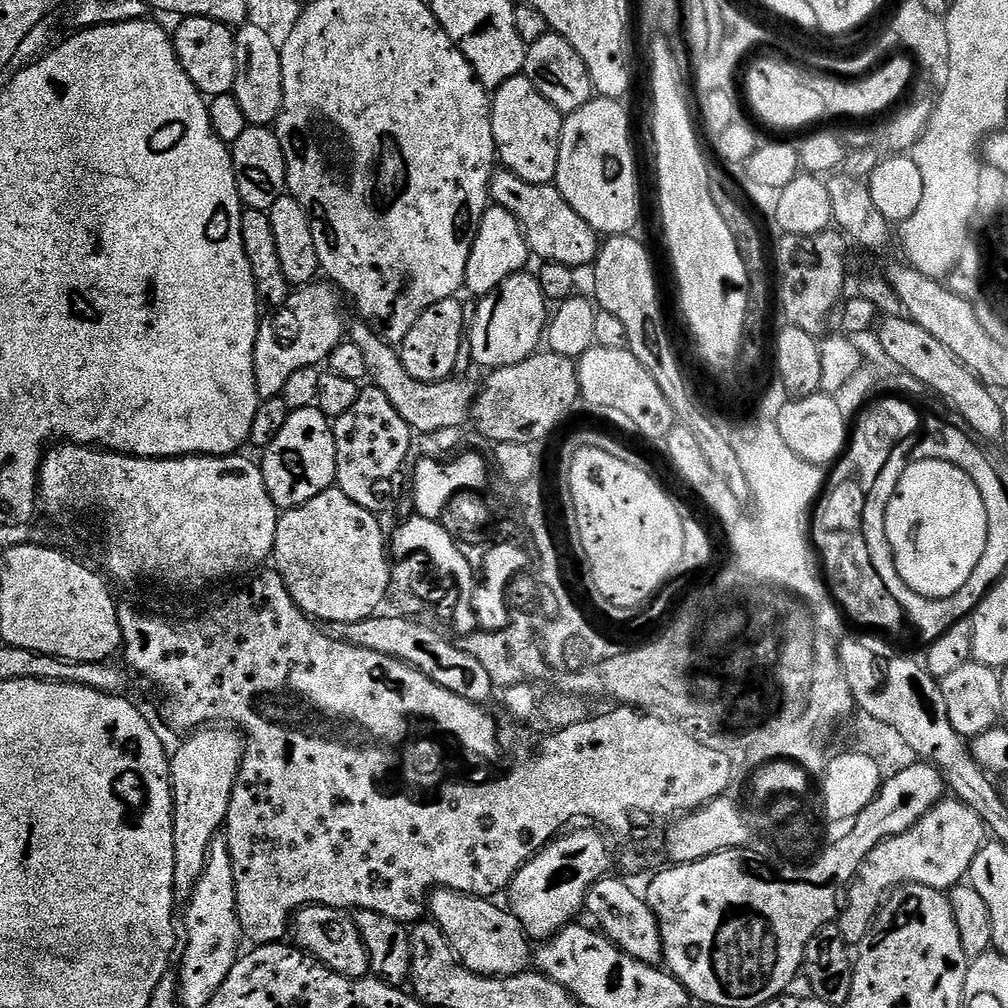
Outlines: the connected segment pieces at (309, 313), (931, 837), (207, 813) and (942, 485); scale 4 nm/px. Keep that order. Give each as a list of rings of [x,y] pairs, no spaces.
[[[320,283],[297,287],[281,308],[261,319],[254,350],[254,382],[261,400],[281,395],[290,374],[297,370],[323,365],[345,339],[346,324],[344,328],[340,317],[341,293],[331,283]]]
[[[944,798],[917,824],[910,826],[910,830],[874,846],[847,889],[846,907],[838,920],[842,938],[846,938],[850,946],[859,946],[872,928],[872,922],[886,897],[901,885],[921,884],[940,892],[955,888],[967,877],[971,863],[984,847],[984,832],[986,836],[984,820],[974,810],[960,800]]]
[[[201,726],[187,737],[188,740],[170,756],[172,773],[172,825],[174,826],[174,894],[177,901],[187,902],[202,878],[202,870],[208,861],[208,849],[223,829],[230,810],[230,798],[234,794],[240,764],[244,761],[243,735],[232,726]]]
[[[912,460],[907,470],[902,474],[901,482],[894,493],[894,498],[890,499],[890,504],[886,509],[886,537],[890,540],[890,546],[894,552],[894,562],[897,563],[898,574],[902,576],[902,581],[906,586],[930,599],[950,598],[956,591],[962,590],[966,580],[970,578],[974,568],[978,565],[978,560],[982,558],[982,552],[987,544],[987,514],[985,503],[982,502],[984,495],[978,494],[978,486],[974,486],[974,481],[967,476],[963,470],[958,470],[958,466],[950,466],[950,462],[938,462],[937,460]]]

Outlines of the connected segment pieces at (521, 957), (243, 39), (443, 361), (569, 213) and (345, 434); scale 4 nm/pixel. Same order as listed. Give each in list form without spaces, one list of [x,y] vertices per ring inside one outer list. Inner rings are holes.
[[[437,888],[430,897],[430,916],[448,939],[448,945],[452,947],[452,953],[457,960],[461,960],[474,974],[513,976],[519,972],[529,971],[534,960],[533,945],[530,943],[528,935],[524,933],[522,922],[518,922],[518,918],[507,907],[499,908],[496,902],[488,898],[468,896],[465,892],[455,892],[449,888]]]
[[[245,22],[235,29],[236,41],[234,42],[234,54],[238,58],[238,74],[232,87],[238,106],[242,106],[242,114],[246,114],[249,125],[272,126],[280,117],[282,110],[282,58],[280,48],[270,42],[269,36],[260,27]]]
[[[453,298],[434,302],[430,310],[426,310],[410,326],[410,334],[398,346],[398,355],[402,366],[406,366],[406,374],[423,384],[433,384],[439,380],[447,380],[455,370],[458,350],[466,339],[466,323],[463,303]]]
[[[500,170],[492,177],[490,196],[495,207],[505,208],[514,214],[533,257],[541,256],[541,261],[558,263],[573,270],[580,270],[587,264],[588,267],[595,265],[602,243],[601,233],[595,232],[590,222],[586,222],[586,218],[582,218],[582,214],[578,214],[566,198],[562,198],[555,183],[522,182],[522,178],[513,172]]]
[[[364,386],[358,402],[334,421],[332,433],[336,451],[335,487],[342,489],[350,502],[358,502],[358,506],[379,514],[393,503],[396,479],[404,472],[407,450],[414,435],[412,427],[390,406],[390,398],[386,398],[382,390]]]

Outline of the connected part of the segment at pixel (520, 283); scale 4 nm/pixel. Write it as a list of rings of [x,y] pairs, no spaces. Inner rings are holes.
[[[527,271],[516,272],[506,278],[493,290],[490,295],[483,297],[475,305],[476,316],[470,323],[470,339],[472,341],[473,365],[481,364],[484,370],[495,370],[514,366],[522,362],[527,356],[533,355],[541,347],[546,336],[546,329],[550,319],[550,301],[544,296],[542,286],[535,275],[528,276]]]

